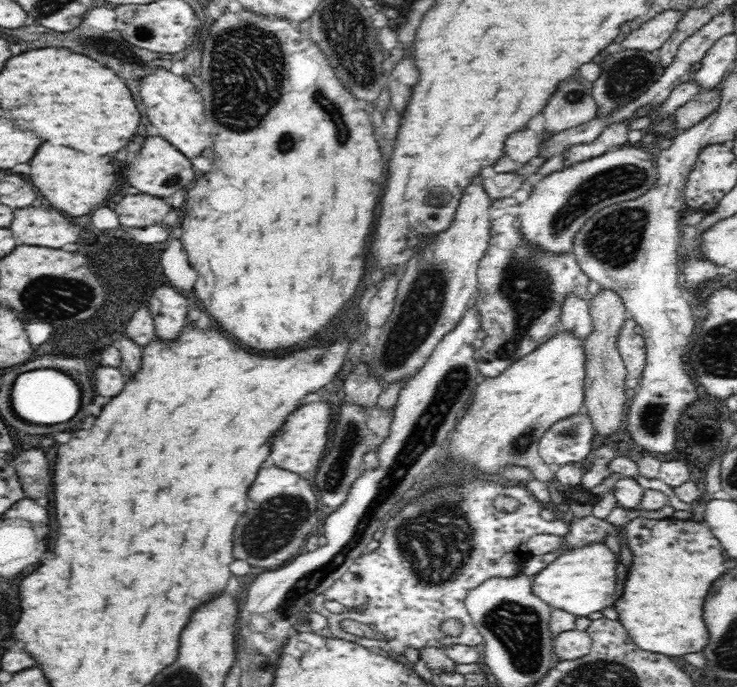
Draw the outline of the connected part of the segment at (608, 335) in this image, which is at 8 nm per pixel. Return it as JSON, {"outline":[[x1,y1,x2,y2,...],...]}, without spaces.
{"outline":[[604,288,601,293,592,296,589,303,593,330,592,334,582,342,585,348,583,407,592,419,595,432,608,436,618,430,618,427,624,426,622,418,626,415,630,399,625,385,627,370,617,349,617,332,630,317,620,297,611,290]]}

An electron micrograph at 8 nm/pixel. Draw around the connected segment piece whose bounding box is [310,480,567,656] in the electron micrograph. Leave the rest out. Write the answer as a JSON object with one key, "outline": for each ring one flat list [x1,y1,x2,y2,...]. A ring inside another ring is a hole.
{"outline":[[472,480,460,486,450,484,436,488,408,503,396,516,390,516,384,523,385,533,380,546,362,553,330,588,316,595,310,602,312,612,328,619,332,636,382,650,386,655,403,653,406,646,415,646,419,650,424,645,442,648,451,644,473,647,483,644,464,599,469,590,480,586,487,578,521,575,510,564,531,557,526,542,532,536,567,533,566,520,546,521,540,517,542,510,543,505,523,484],[498,496,510,496,519,505,513,511,496,510,492,504],[330,600,348,607,348,611,334,613,326,609,324,603],[344,620,366,624,382,638,346,634,342,628],[446,620,460,623,457,635,446,635,442,631]]}

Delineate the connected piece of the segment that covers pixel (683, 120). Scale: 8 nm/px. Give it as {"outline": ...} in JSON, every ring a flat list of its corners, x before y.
{"outline":[[719,85,712,92,700,90,690,102,686,102,686,104,678,108,675,114,676,126,686,131,702,122,709,114,712,114,719,103,720,89]]}

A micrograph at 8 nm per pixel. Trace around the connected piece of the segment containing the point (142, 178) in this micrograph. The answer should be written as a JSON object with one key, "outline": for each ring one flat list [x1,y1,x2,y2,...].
{"outline":[[160,135,148,136,142,142,142,148,132,162,134,162,132,170,128,166,130,184,134,184,140,192,148,192,148,194,162,196,162,198,168,198,168,196,176,194,178,190,186,188,196,178,196,170,192,168,190,160,180,150,176,149,176,146]]}

